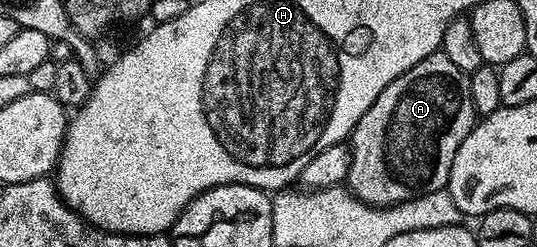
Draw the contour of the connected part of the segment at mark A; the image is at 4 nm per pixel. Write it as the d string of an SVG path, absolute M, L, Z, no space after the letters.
M442 52L427 56L415 64L403 76L391 80L383 92L363 112L359 124L353 129L348 139L349 175L347 189L361 202L368 206L394 206L417 198L421 194L430 194L436 190L444 190L449 185L451 164L455 160L455 152L459 152L459 144L467 140L475 125L475 111L469 74L461 71Z

